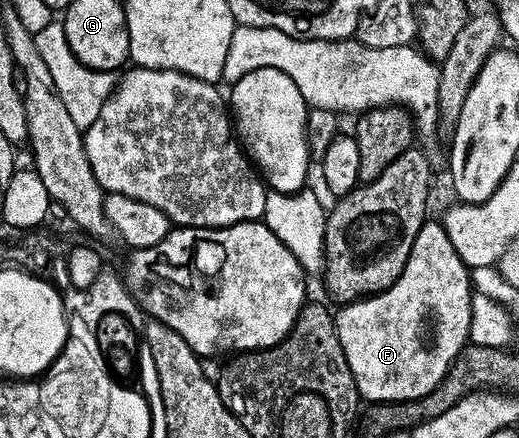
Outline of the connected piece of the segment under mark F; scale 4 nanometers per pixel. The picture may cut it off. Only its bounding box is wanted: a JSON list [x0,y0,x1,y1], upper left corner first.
[334,219,472,403]

